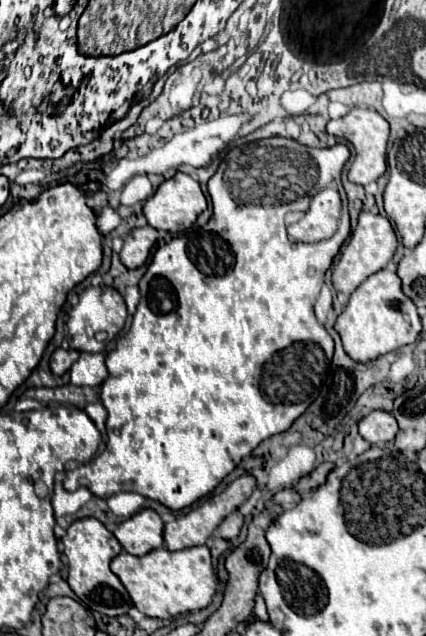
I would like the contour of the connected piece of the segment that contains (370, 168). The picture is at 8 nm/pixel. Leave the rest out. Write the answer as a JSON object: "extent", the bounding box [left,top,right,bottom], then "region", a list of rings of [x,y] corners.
{"extent":[327,109,389,185],"region":[[[353,109],[345,117],[329,121],[327,133],[347,139],[355,147],[355,161],[349,169],[349,181],[357,185],[367,185],[371,181],[377,181],[385,169],[387,169],[387,137],[389,137],[389,123],[377,115],[377,111],[369,109]]]}

